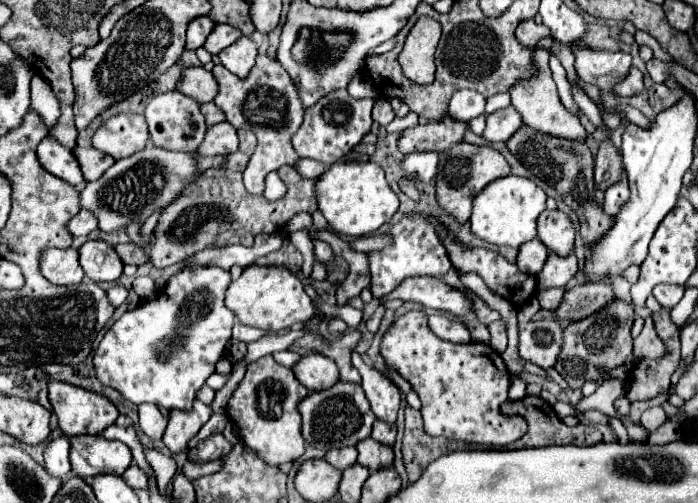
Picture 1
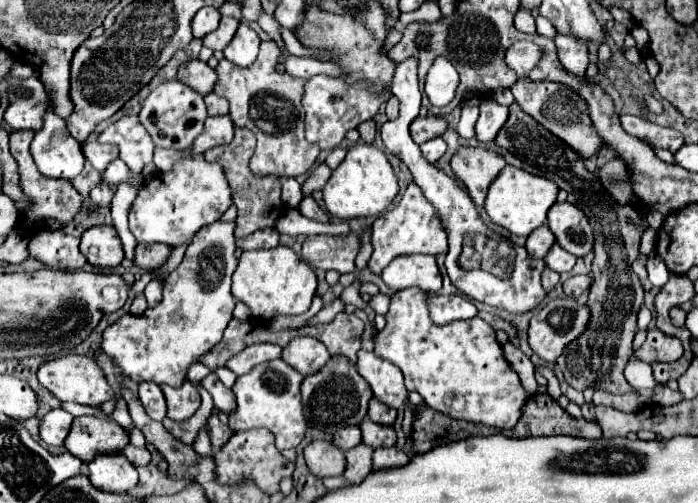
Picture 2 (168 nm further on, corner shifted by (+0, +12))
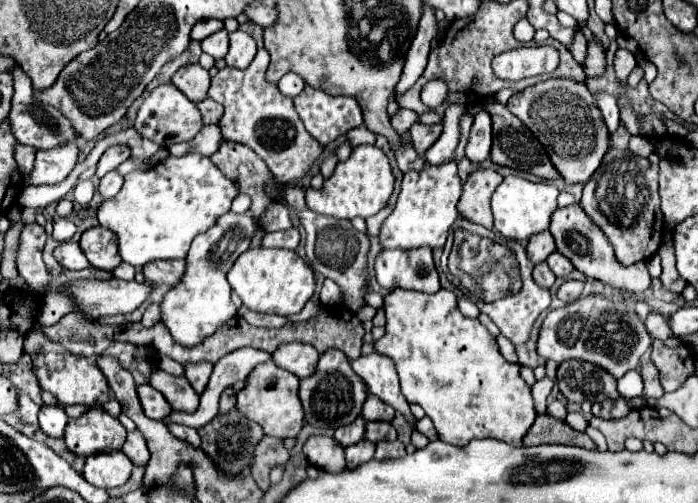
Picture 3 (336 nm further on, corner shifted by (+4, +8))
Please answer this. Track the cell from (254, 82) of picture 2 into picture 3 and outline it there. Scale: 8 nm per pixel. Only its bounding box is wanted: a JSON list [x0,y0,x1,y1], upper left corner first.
[208,48,322,184]

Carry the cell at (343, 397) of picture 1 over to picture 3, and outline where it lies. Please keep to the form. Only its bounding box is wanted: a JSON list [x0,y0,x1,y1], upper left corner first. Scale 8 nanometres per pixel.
[300,350,368,428]

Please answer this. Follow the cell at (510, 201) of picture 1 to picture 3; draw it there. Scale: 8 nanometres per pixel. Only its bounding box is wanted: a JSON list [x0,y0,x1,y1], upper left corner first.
[492,176,558,240]

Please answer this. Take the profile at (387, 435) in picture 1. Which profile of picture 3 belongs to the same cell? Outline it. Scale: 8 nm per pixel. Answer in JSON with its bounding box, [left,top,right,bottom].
[362,394,394,422]

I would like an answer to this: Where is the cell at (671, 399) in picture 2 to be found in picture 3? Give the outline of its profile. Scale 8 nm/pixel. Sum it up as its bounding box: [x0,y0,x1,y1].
[640,360,664,398]

